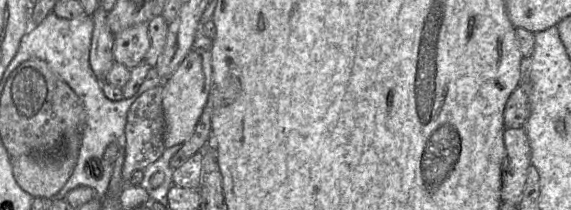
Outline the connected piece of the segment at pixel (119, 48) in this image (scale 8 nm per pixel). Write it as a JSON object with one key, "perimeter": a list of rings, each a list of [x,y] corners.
{"perimeter":[[[148,23],[134,25],[115,34],[113,46],[114,61],[131,70],[144,61],[149,47]]]}

